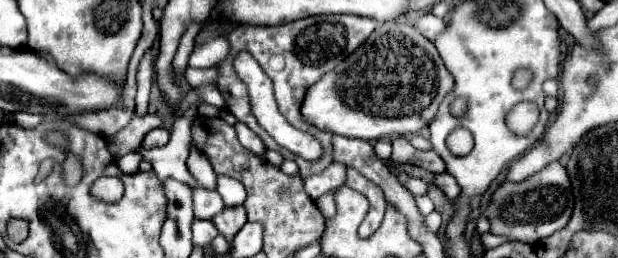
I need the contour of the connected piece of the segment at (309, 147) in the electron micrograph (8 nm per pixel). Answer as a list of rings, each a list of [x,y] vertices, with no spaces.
[[[242,52],[236,60],[234,60],[234,68],[236,68],[236,74],[238,78],[248,86],[248,92],[250,92],[250,102],[252,102],[252,112],[254,116],[258,118],[260,126],[284,148],[288,148],[290,152],[302,156],[302,158],[308,158],[308,160],[318,160],[322,156],[322,146],[320,142],[310,136],[308,132],[302,132],[298,128],[294,128],[292,124],[288,124],[288,120],[284,118],[282,112],[278,112],[278,104],[276,104],[276,98],[274,98],[274,86],[272,86],[272,80],[268,80],[268,76],[264,74],[264,70],[260,68],[260,64],[246,52]]]

